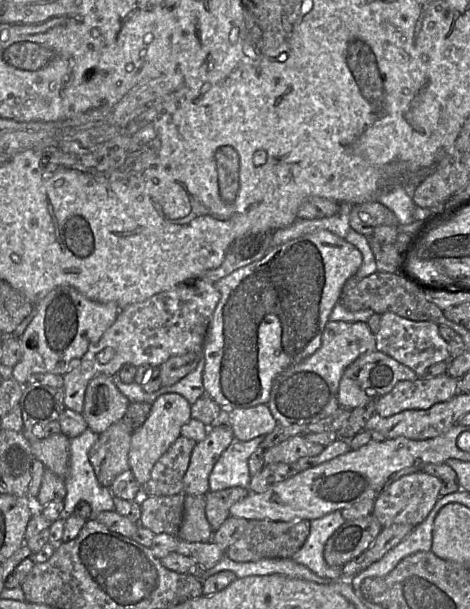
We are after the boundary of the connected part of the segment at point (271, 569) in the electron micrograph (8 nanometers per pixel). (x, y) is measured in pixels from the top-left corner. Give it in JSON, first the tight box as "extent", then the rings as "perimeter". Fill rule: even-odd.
{"extent":[203,554,333,584],"perimeter":[[[226,554],[212,568],[205,570],[203,580],[221,571],[232,571],[237,578],[279,574],[290,578],[311,581],[317,584],[329,584],[333,581],[319,577],[304,565],[291,558],[261,559],[253,562],[236,562]]]}

